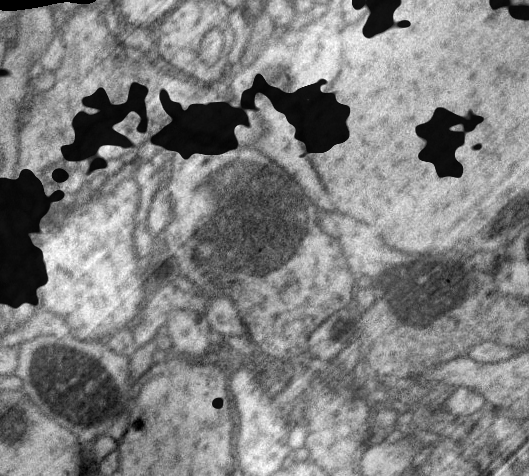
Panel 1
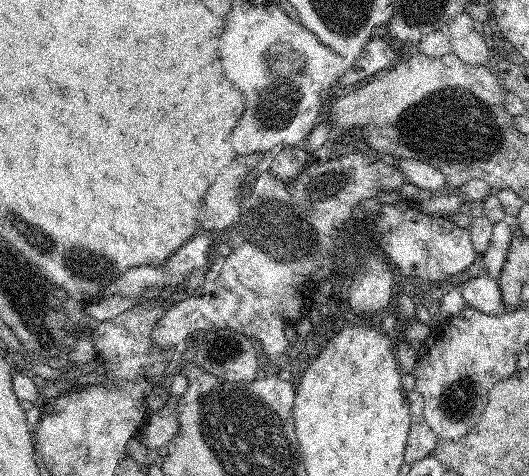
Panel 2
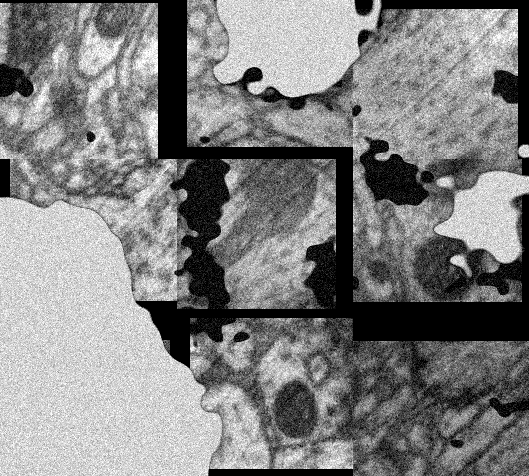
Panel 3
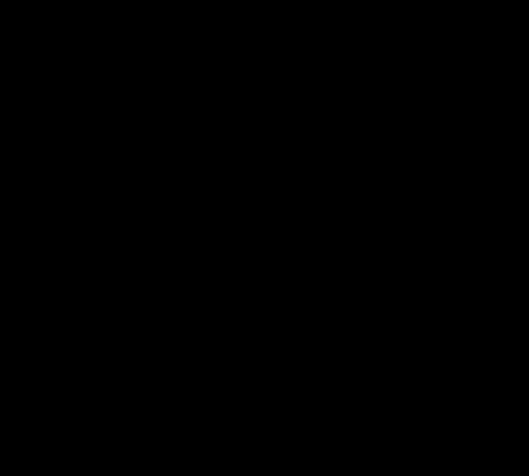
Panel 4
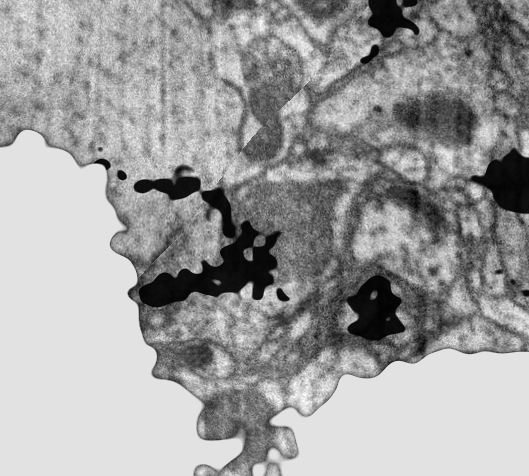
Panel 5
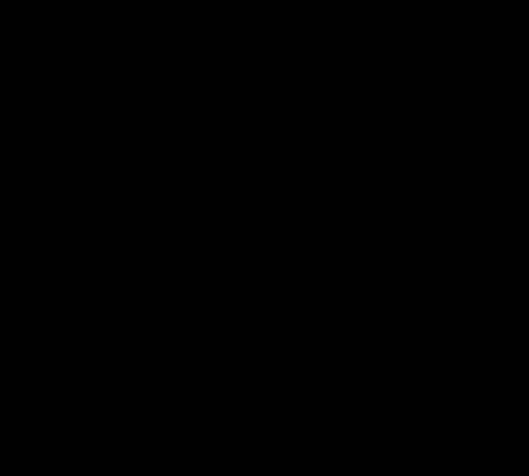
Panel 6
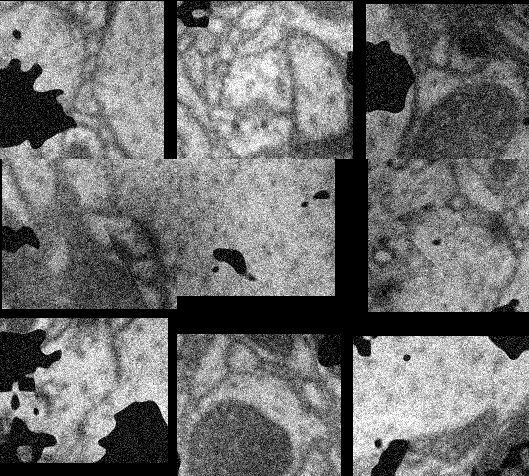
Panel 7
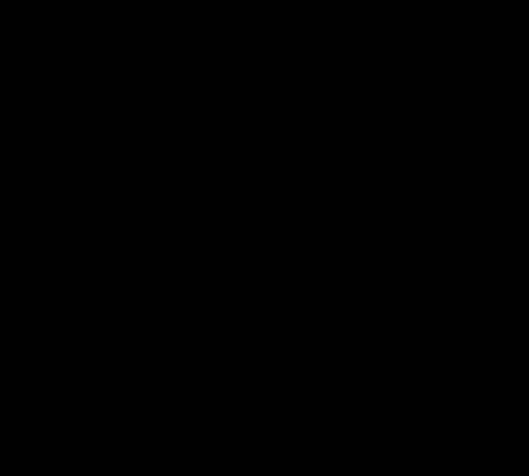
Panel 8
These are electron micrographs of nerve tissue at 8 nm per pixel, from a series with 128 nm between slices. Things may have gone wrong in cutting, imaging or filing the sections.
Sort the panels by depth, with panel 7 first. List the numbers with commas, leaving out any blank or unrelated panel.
7, 2, 5, 1, 3

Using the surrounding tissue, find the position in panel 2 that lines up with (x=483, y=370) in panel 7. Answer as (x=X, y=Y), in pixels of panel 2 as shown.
(x=42, y=189)

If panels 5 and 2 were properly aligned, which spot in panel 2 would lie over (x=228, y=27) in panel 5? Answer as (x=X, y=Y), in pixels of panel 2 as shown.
(x=236, y=22)

